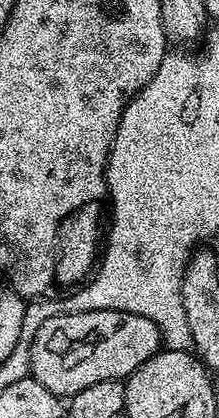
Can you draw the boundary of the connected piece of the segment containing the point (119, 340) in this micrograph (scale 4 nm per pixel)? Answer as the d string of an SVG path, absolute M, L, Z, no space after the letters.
M115 309L61 313L48 319L48 323L44 323L44 327L40 327L40 331L36 331L32 339L30 376L40 383L40 387L48 387L52 395L69 399L84 391L84 387L92 387L92 383L104 383L104 379L120 381L131 377L163 345L162 332L158 330L156 323L152 323L152 319L144 319L144 315L132 315Z

